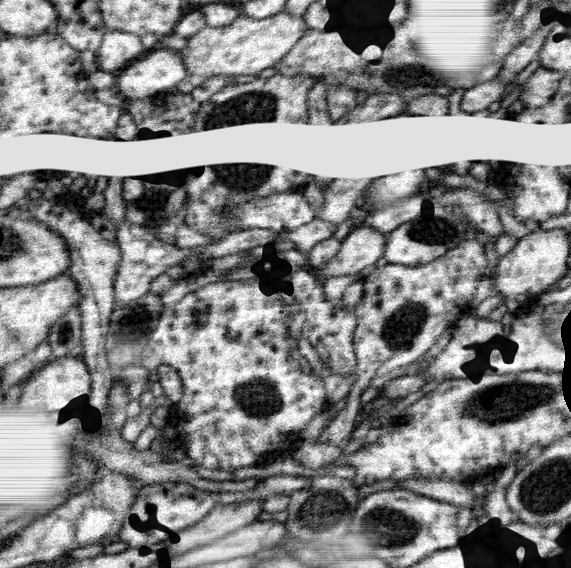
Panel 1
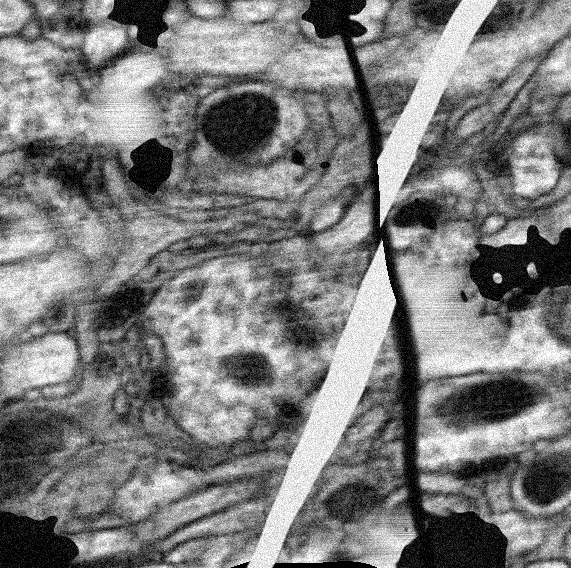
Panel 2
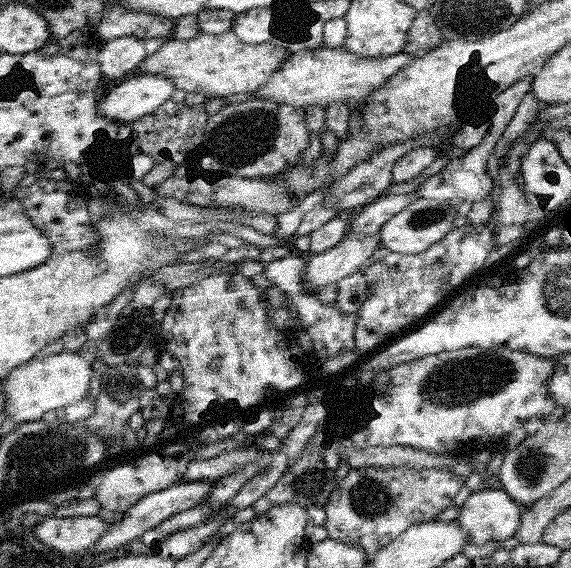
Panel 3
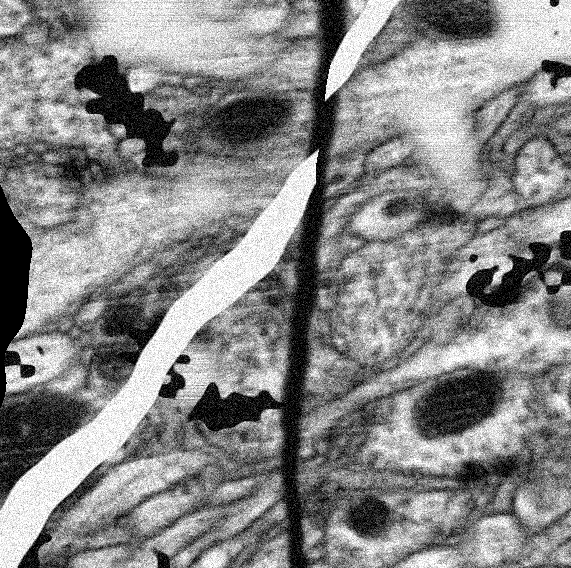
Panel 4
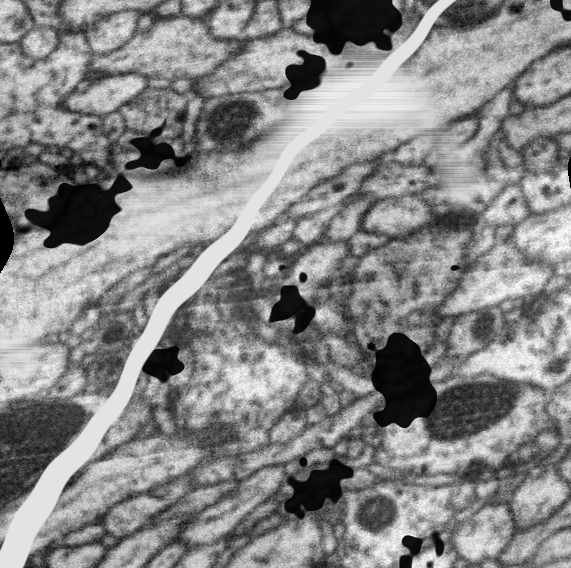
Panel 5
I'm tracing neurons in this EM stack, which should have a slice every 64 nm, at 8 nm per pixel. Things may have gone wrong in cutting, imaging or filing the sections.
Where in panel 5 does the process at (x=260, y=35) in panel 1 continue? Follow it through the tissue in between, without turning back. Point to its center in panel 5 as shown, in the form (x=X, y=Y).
(x=176, y=47)

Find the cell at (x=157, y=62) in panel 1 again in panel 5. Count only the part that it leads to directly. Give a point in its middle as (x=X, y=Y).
(x=114, y=93)

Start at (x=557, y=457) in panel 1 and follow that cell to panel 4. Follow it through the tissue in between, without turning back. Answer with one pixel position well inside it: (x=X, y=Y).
(x=544, y=495)

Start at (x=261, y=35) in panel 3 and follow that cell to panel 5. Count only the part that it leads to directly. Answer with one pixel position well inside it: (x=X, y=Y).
(x=228, y=22)

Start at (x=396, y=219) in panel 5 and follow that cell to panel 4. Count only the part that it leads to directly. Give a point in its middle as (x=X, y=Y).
(x=385, y=217)

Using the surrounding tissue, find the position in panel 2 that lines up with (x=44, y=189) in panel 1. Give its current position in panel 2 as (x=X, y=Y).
(x=38, y=165)

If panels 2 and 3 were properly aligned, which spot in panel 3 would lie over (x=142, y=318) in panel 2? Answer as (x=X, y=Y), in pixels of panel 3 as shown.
(x=156, y=340)

